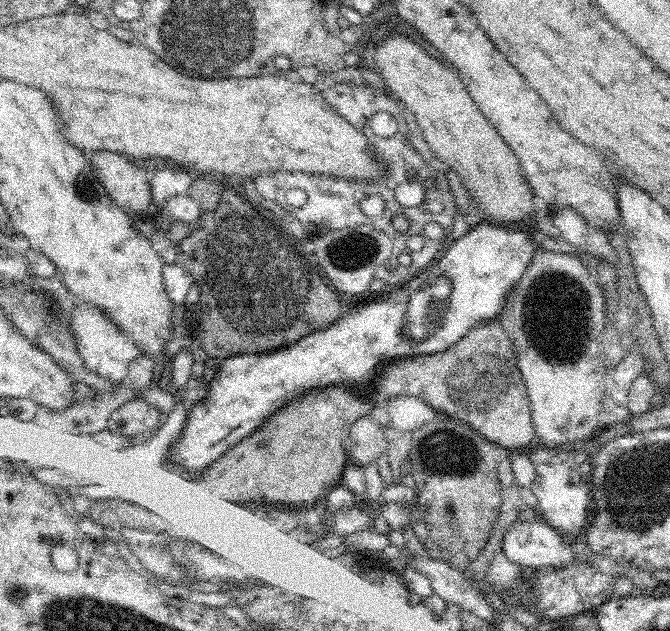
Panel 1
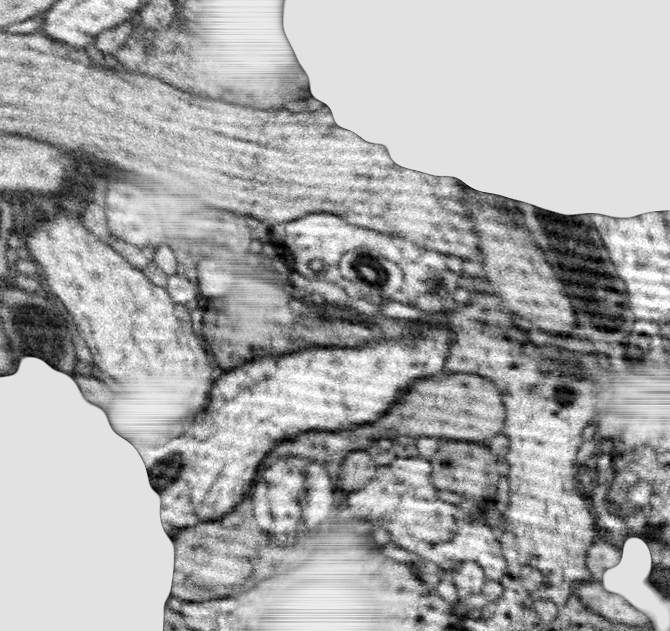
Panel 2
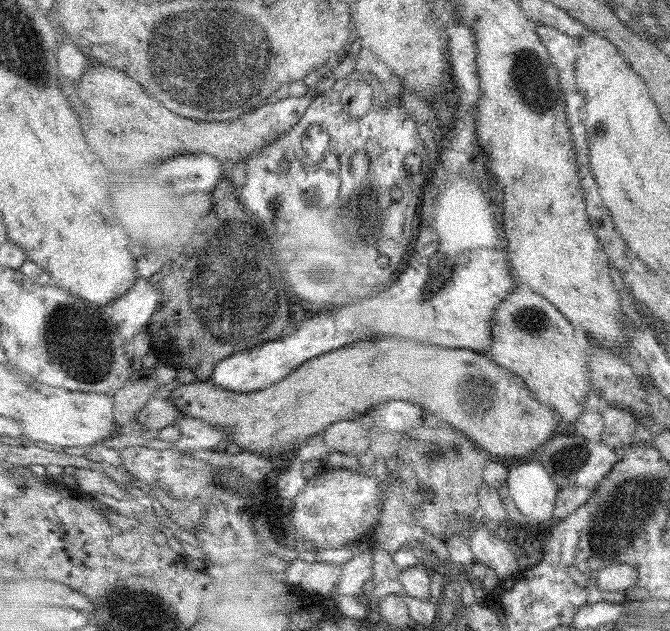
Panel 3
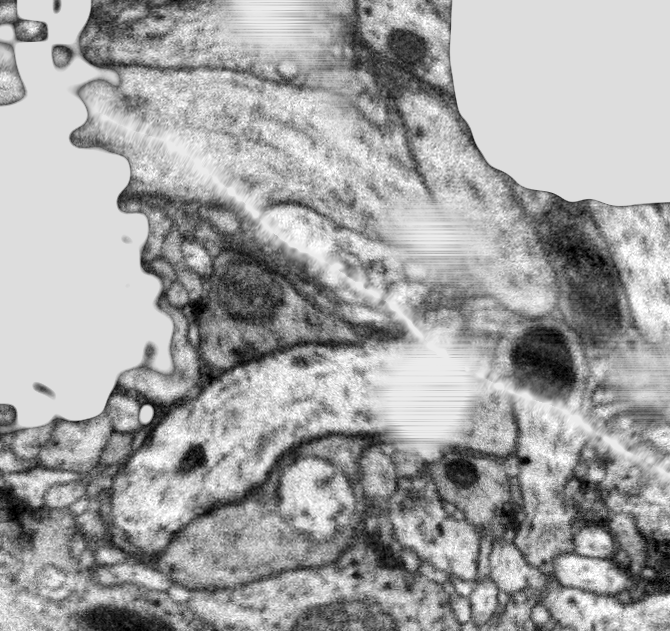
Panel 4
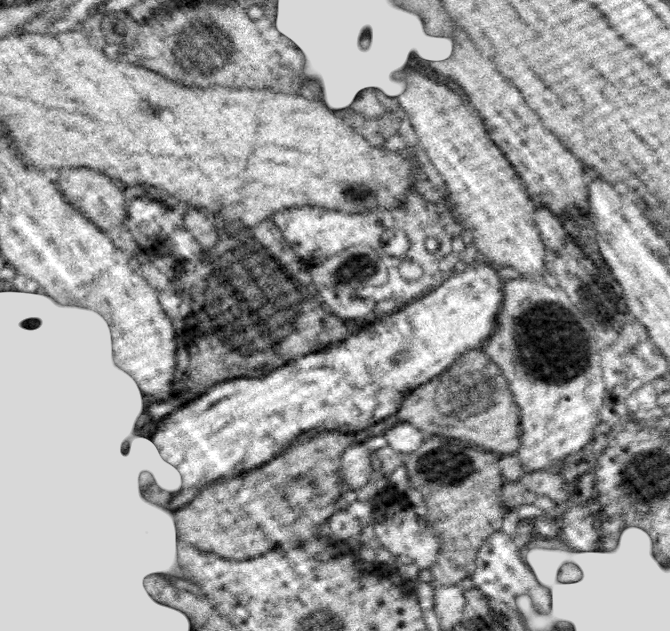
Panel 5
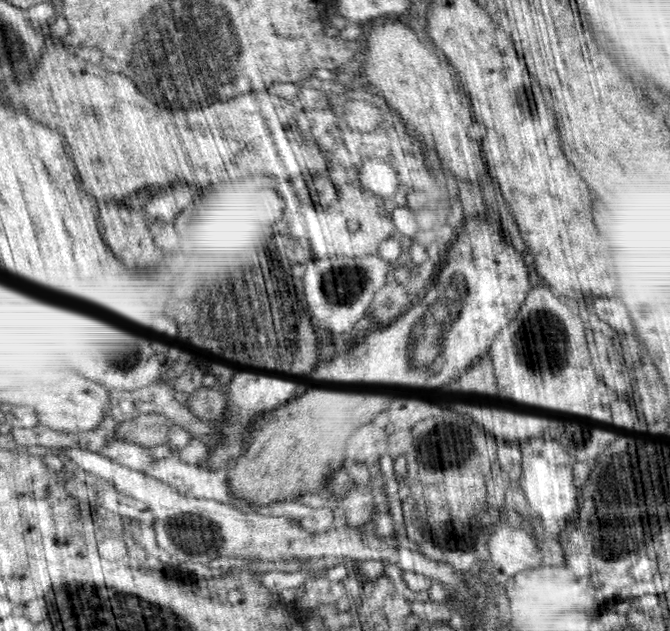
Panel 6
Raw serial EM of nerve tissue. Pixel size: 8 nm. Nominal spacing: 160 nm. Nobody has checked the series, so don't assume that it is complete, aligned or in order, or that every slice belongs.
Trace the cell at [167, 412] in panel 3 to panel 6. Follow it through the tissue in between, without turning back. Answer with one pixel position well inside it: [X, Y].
[148, 431]

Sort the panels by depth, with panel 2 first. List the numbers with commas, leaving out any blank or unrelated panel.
2, 4, 5, 1, 6, 3

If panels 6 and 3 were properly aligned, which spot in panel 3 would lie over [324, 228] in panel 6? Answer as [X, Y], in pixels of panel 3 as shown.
[318, 222]

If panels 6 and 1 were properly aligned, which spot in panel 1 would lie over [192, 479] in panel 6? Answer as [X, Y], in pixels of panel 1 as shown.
[198, 461]

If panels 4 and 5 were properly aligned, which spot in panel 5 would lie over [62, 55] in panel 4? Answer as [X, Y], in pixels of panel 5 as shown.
[90, 58]

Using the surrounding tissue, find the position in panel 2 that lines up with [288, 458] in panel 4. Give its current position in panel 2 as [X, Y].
[272, 464]

